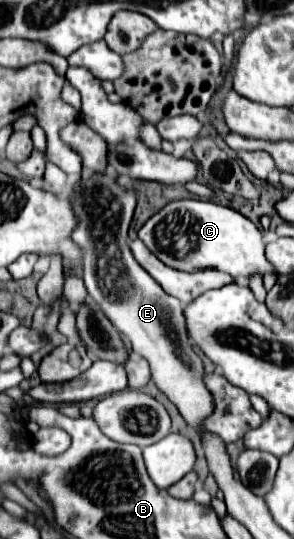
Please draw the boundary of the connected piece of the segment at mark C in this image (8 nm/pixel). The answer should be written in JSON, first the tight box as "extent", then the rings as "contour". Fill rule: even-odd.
{"extent":[138,200,276,280],"contour":[[[176,200],[166,204],[160,212],[156,212],[138,232],[138,238],[150,248],[150,252],[162,260],[166,266],[174,268],[174,270],[182,270],[182,272],[198,272],[198,270],[220,270],[230,274],[234,280],[248,280],[250,276],[264,276],[264,274],[276,274],[276,268],[272,266],[272,262],[268,262],[266,254],[264,254],[264,240],[262,240],[262,232],[240,212],[228,208],[228,206],[220,206],[214,202],[204,202],[204,200]]]}

